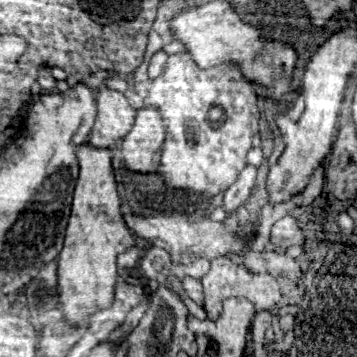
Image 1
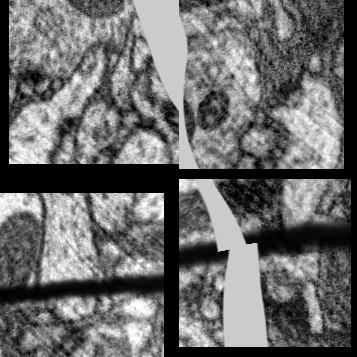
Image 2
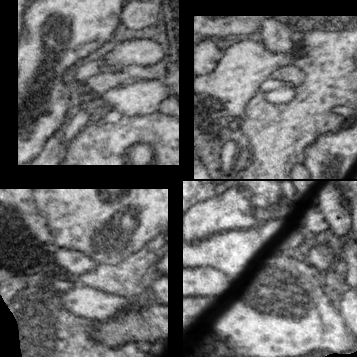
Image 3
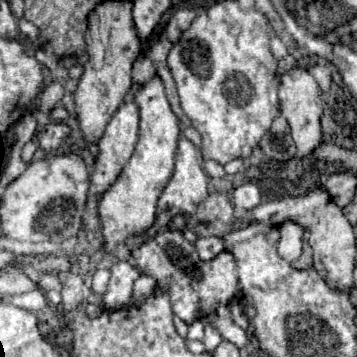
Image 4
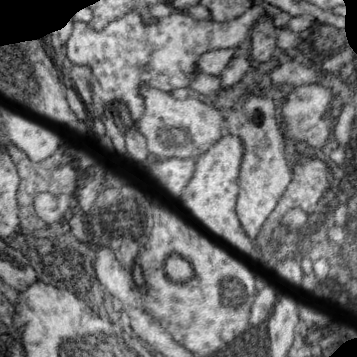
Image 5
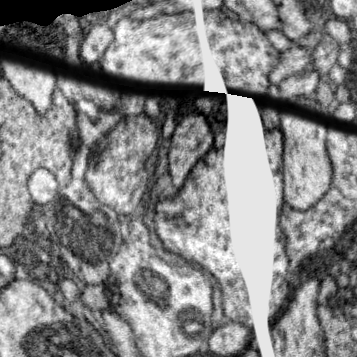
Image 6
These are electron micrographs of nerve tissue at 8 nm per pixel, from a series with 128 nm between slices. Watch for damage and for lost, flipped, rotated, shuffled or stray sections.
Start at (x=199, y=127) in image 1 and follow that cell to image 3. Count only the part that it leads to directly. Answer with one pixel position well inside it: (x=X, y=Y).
(x=79, y=217)

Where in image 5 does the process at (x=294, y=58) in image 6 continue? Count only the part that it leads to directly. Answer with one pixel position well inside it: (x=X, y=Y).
(x=212, y=62)

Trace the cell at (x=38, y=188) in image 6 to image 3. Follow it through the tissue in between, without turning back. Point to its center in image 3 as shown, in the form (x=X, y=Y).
(x=205, y=56)

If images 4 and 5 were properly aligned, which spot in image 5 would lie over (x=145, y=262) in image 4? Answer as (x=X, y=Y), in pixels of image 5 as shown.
(x=187, y=107)

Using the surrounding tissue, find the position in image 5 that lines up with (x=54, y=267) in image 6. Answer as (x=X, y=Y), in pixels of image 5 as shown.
(x=88, y=279)

